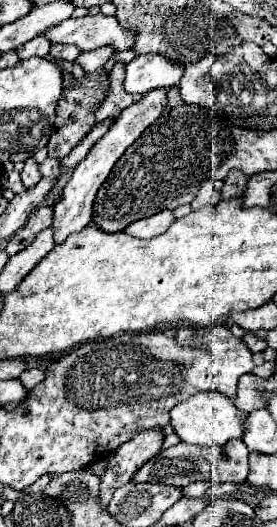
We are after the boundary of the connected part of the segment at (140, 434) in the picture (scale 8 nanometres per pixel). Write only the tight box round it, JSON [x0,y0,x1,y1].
[101,429,163,503]

